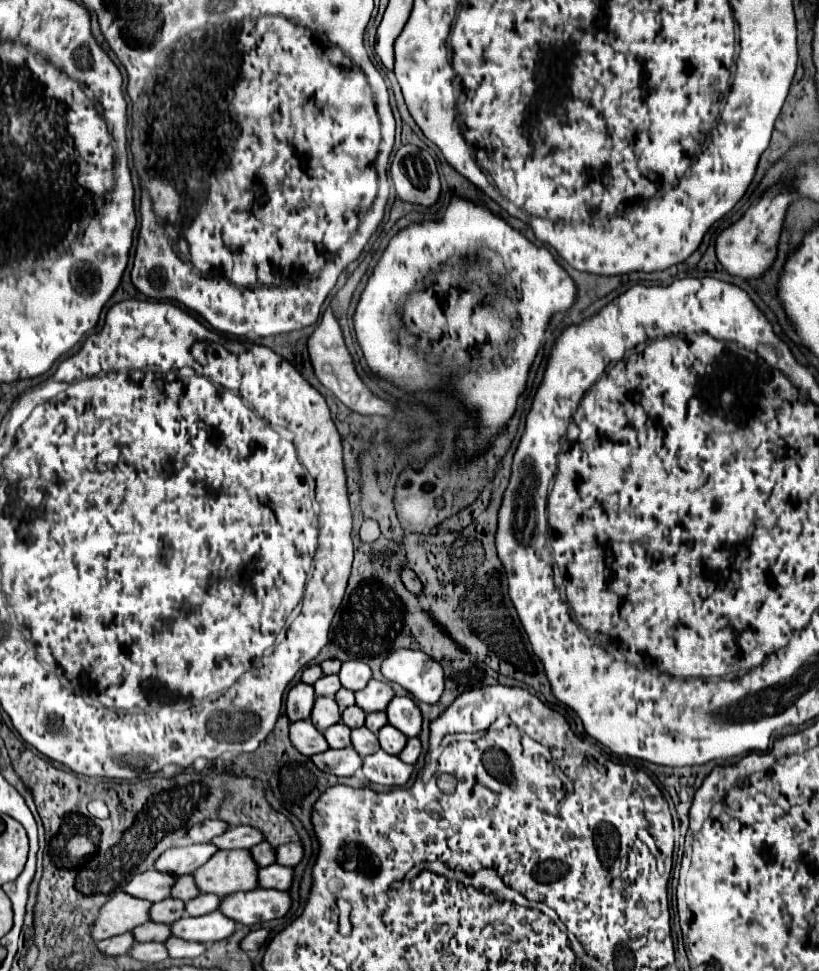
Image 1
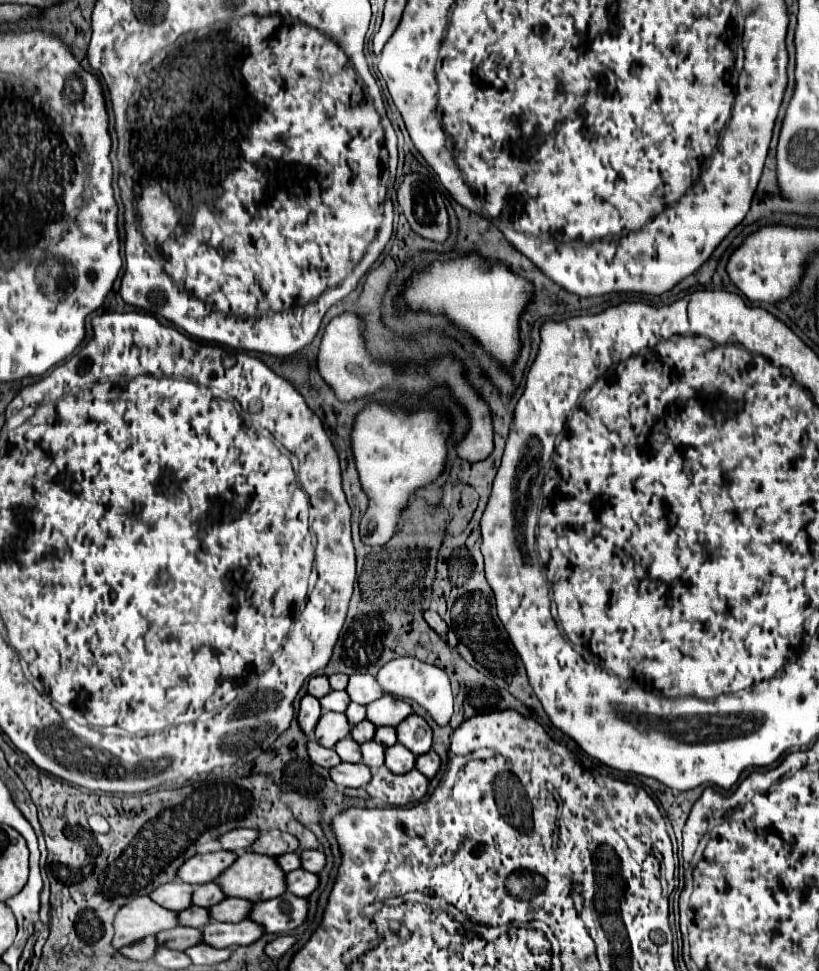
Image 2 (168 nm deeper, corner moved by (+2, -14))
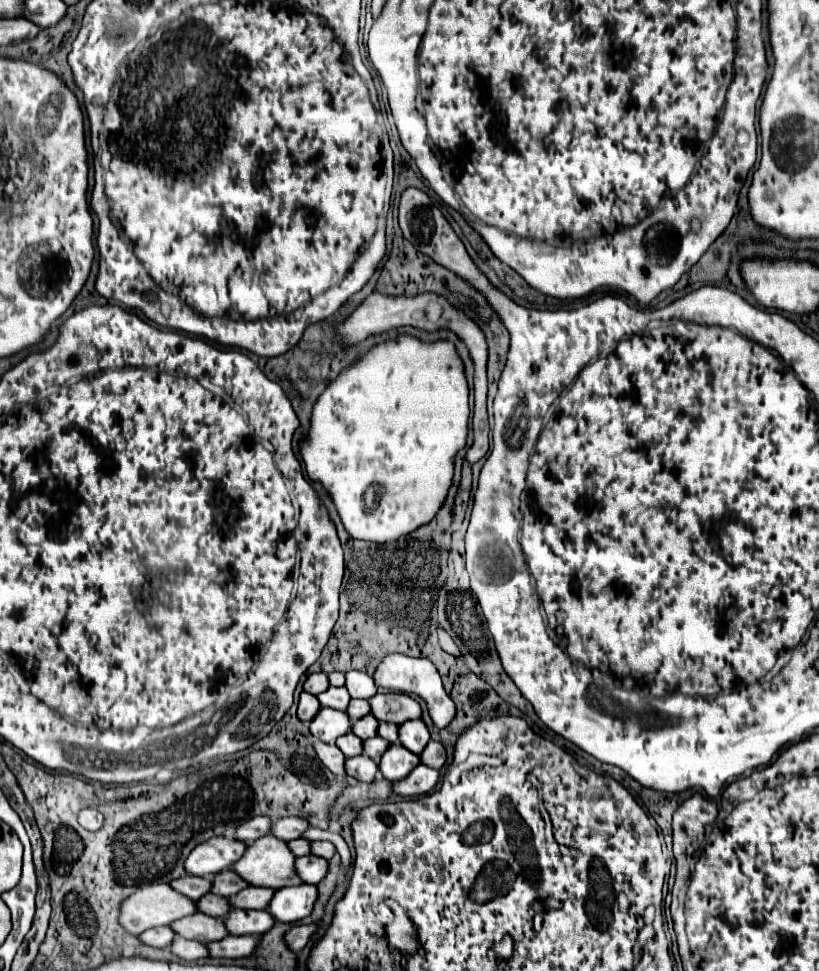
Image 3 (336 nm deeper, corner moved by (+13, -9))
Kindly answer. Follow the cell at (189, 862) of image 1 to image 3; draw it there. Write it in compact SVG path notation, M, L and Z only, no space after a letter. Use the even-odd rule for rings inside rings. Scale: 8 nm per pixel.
M210 837L194 847L186 859L186 871L190 875L212 879L214 873L230 869L246 851L246 843L228 837Z

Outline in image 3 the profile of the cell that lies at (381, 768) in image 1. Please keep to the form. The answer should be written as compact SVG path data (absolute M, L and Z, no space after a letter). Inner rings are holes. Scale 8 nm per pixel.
M418 765L406 779L394 783L394 791L402 797L418 797L430 793L440 779L440 771L430 769L428 765Z

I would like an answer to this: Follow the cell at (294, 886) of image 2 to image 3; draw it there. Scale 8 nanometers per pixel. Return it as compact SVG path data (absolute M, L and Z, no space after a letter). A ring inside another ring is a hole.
M306 855L306 857L298 857L296 861L296 871L300 875L300 879L304 883L320 883L326 873L328 873L328 859L324 857L314 857L314 855Z

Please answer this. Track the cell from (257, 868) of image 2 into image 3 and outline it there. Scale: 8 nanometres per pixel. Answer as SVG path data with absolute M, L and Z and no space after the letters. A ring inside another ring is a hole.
M264 835L248 845L246 853L232 869L250 885L282 889L288 885L302 885L294 861L296 857L290 853L286 841L274 835Z

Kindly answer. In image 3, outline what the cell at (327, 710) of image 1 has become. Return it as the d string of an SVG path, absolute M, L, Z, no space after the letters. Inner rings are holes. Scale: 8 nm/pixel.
M322 707L314 721L310 723L310 731L316 739L324 743L334 743L338 737L346 735L352 729L350 717L344 711L334 711L330 707Z

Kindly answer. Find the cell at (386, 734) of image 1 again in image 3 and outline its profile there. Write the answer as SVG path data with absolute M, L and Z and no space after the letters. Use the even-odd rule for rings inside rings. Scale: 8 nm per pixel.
M390 745L388 751L382 755L380 761L380 773L388 781L402 781L402 777L408 777L410 769L420 765L420 757L410 753L402 745Z

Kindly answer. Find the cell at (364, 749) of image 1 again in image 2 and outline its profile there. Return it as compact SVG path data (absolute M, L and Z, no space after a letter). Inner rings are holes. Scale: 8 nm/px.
M365 742L365 744L361 744L361 756L363 756L361 762L365 766L369 766L371 770L375 770L375 768L383 766L385 748L381 744L377 744L377 742Z

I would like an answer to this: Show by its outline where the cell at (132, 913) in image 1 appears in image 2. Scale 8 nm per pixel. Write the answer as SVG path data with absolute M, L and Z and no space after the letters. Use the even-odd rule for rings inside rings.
M137 896L127 902L115 914L115 936L113 946L129 946L147 936L155 936L161 930L169 930L177 926L177 912L171 912L159 904L155 904L149 896Z

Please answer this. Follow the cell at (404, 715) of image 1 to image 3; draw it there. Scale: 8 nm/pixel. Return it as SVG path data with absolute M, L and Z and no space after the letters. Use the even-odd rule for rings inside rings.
M422 719L406 721L406 723L400 725L400 743L402 743L408 751L420 755L428 741L430 741L430 733L428 733L428 727L424 725Z

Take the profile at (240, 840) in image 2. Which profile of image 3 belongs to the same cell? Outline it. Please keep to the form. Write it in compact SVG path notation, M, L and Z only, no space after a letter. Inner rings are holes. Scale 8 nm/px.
M254 817L236 829L236 839L252 843L258 837L264 837L266 833L270 833L270 825L272 825L270 817Z

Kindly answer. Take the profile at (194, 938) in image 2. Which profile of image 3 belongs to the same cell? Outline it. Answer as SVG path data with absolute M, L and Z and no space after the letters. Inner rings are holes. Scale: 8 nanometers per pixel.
M196 913L190 917L178 919L172 923L172 927L180 937L196 939L200 943L220 941L228 935L224 917L206 917L206 913Z

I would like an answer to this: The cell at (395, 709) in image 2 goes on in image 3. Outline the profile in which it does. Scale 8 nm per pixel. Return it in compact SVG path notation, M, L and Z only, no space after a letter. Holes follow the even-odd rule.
M376 693L374 697L370 697L370 705L372 715L378 721L390 721L402 725L402 721L422 717L420 703L406 693Z

